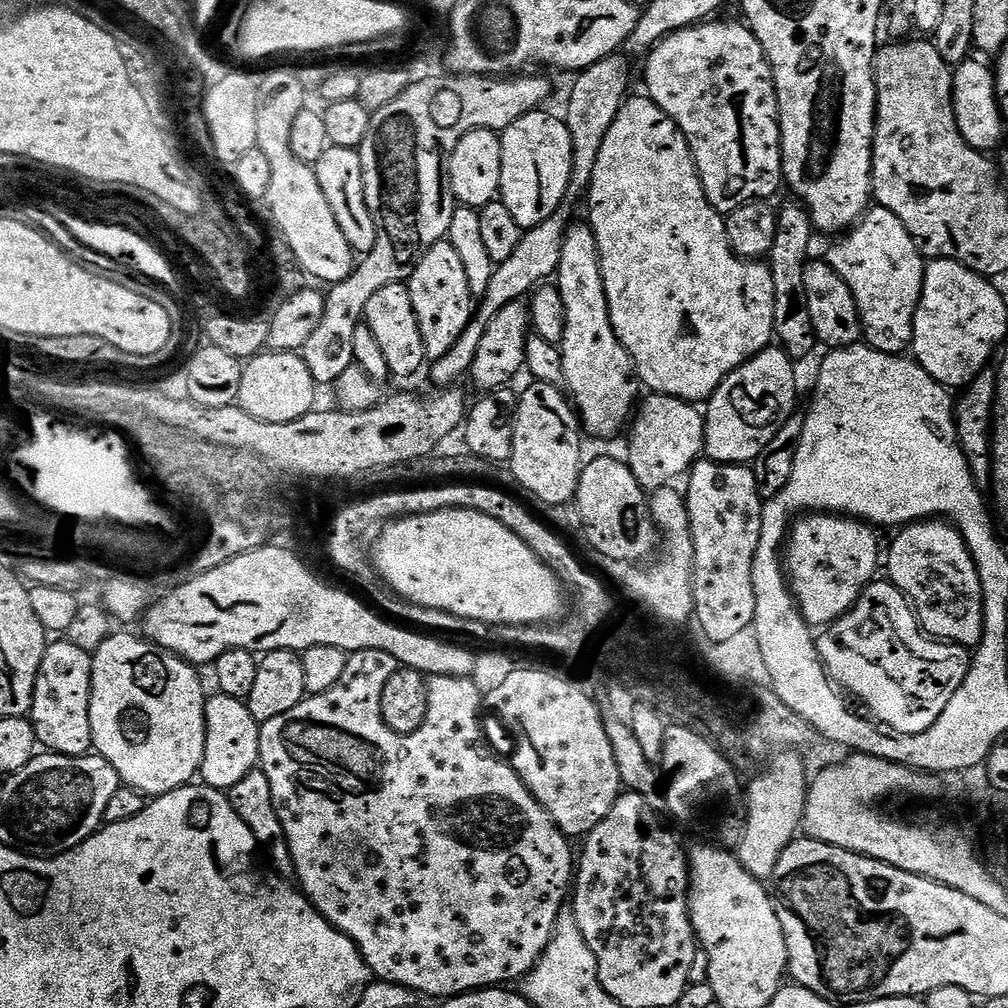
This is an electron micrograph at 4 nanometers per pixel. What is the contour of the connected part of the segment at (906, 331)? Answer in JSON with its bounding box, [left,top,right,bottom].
[826,206,926,356]

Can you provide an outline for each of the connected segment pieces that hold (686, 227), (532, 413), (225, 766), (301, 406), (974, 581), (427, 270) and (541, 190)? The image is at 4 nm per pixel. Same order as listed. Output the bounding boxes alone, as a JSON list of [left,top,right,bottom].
[[586,95,776,402],[510,382,582,504],[199,694,260,790],[238,350,316,422],[886,518,982,644],[406,239,474,361],[499,110,572,229]]

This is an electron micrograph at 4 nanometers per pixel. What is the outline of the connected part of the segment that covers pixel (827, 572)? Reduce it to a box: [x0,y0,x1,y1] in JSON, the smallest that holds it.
[786,513,882,628]

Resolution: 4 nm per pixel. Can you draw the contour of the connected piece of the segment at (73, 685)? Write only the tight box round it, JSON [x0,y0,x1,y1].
[30,638,92,756]

